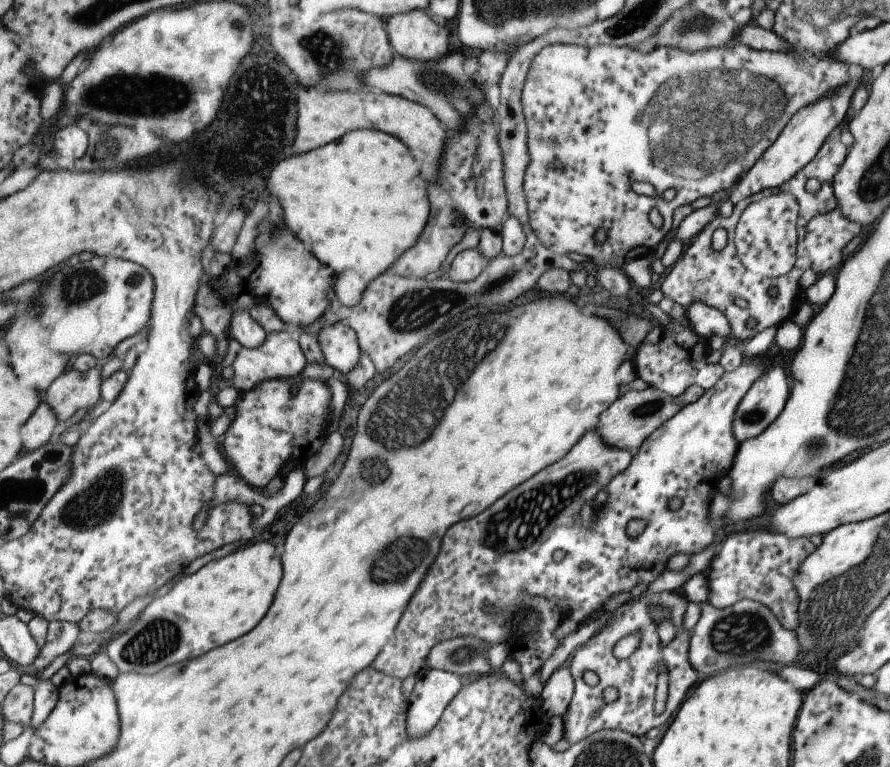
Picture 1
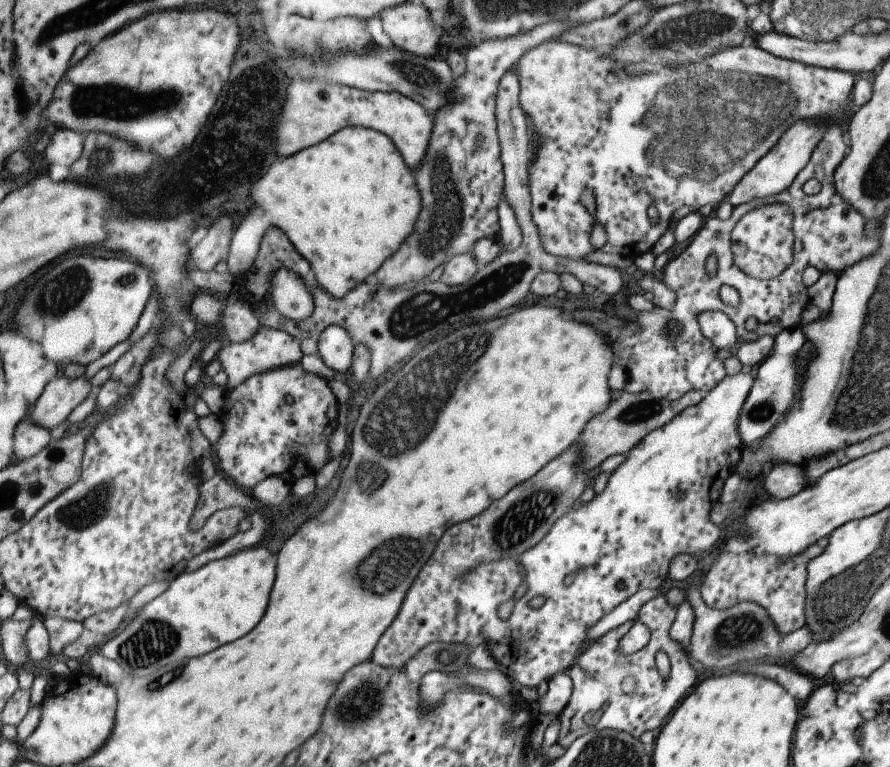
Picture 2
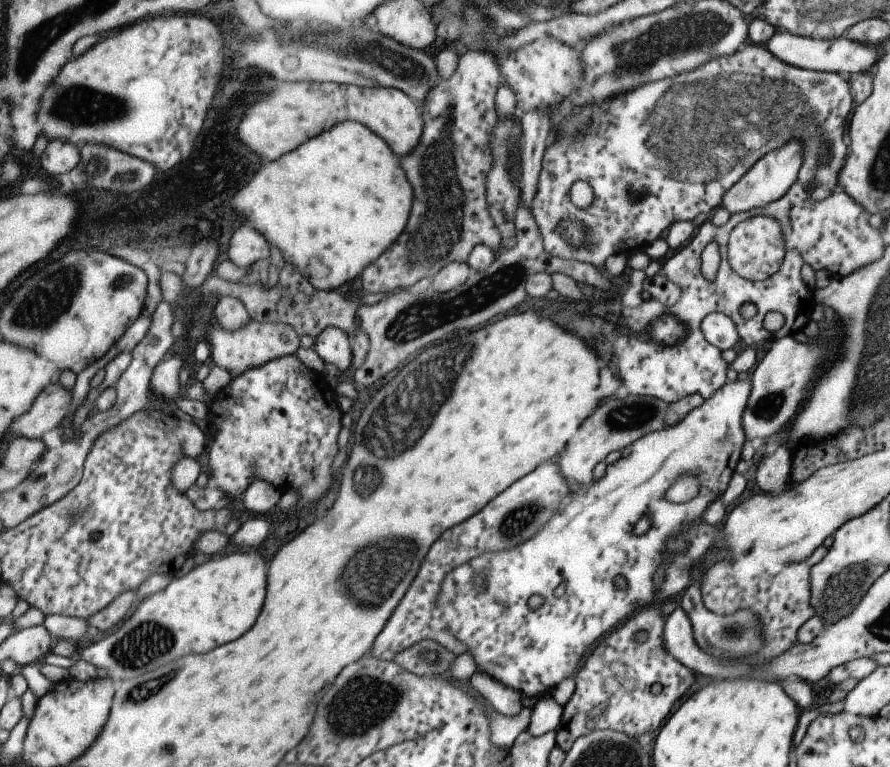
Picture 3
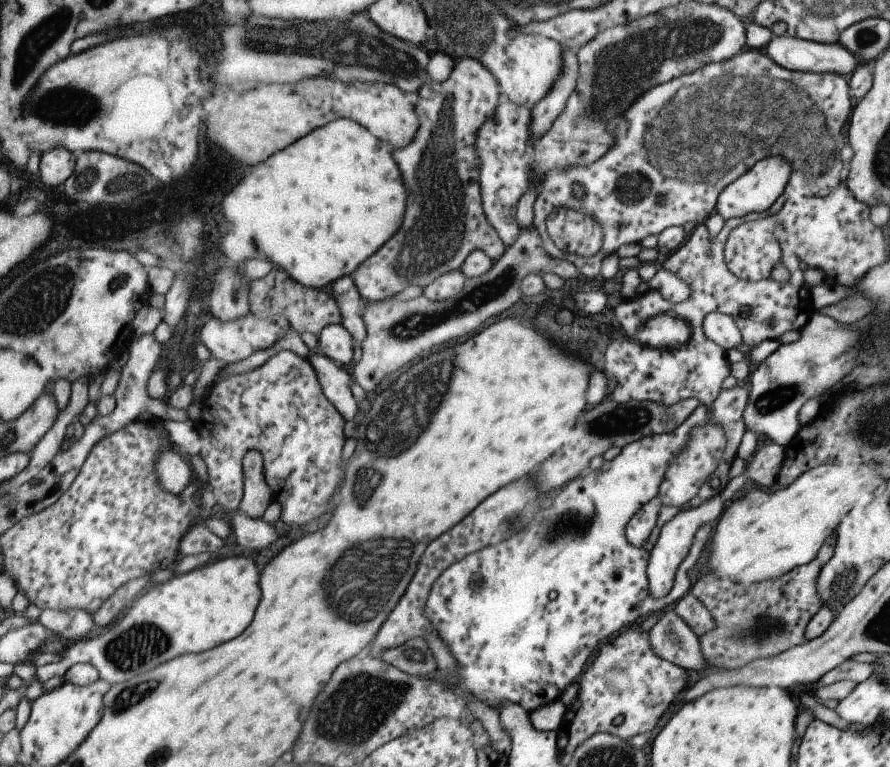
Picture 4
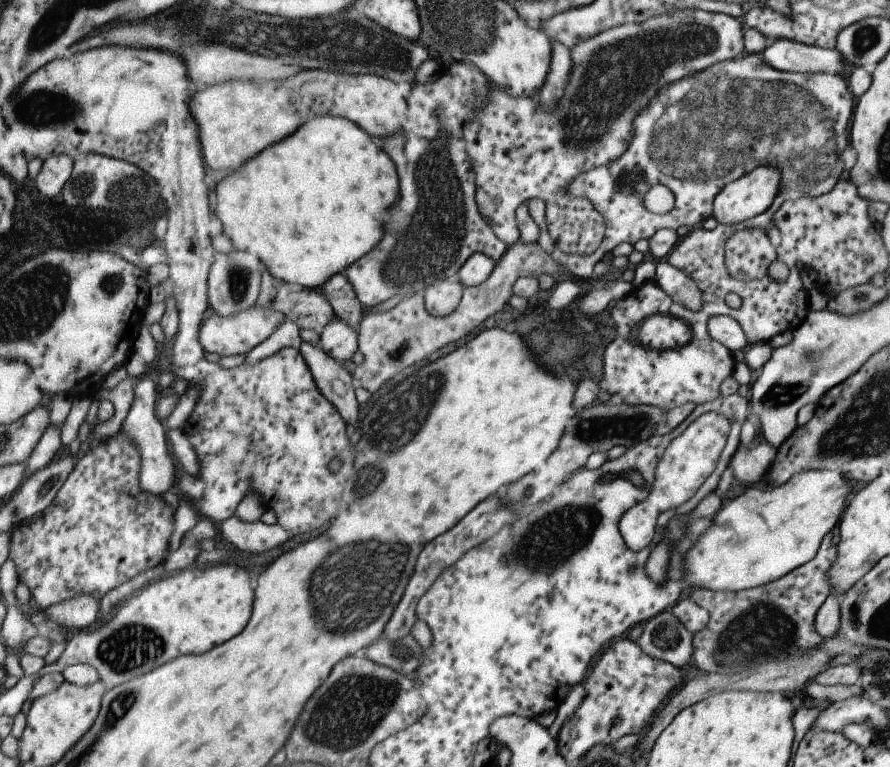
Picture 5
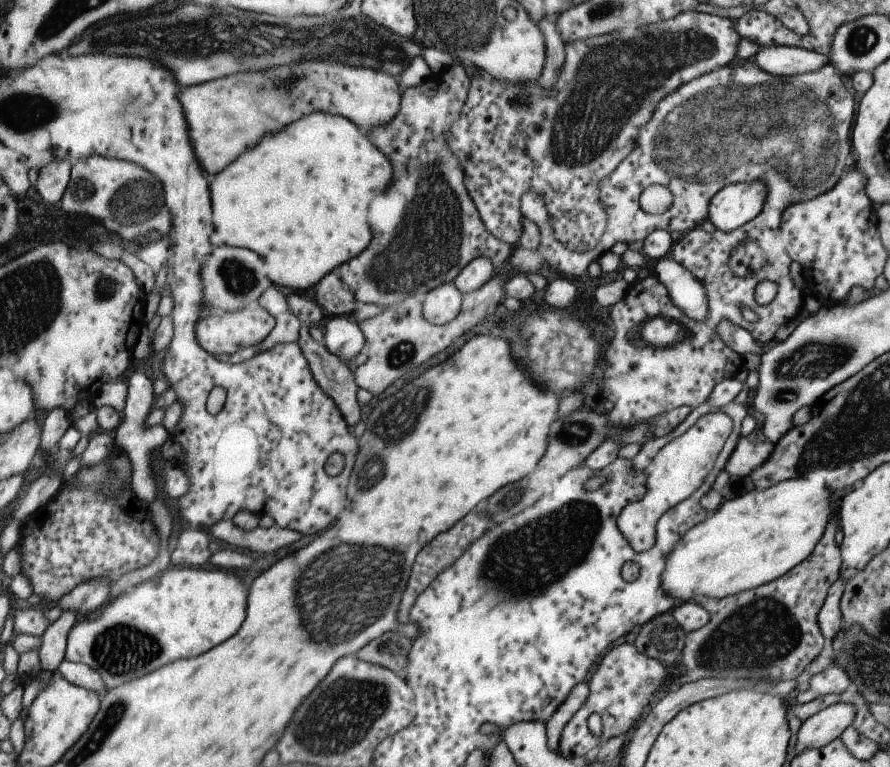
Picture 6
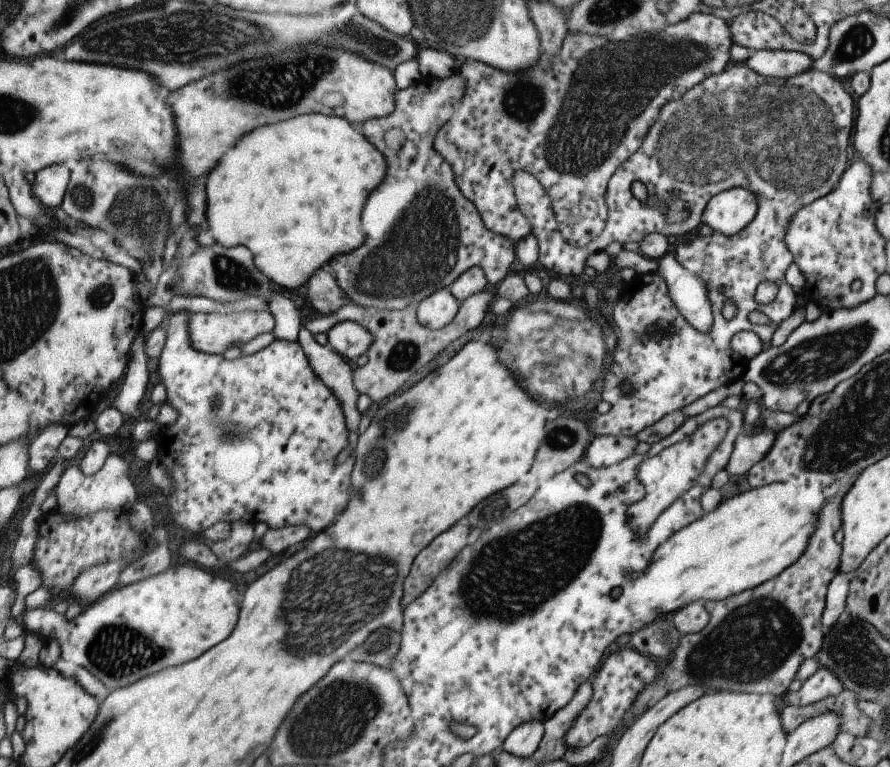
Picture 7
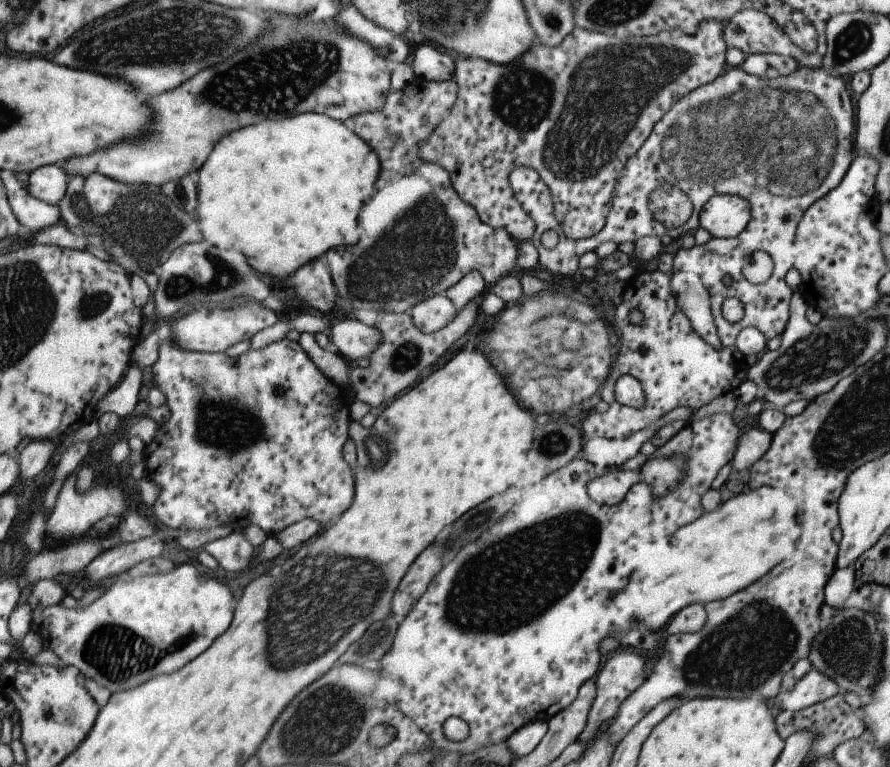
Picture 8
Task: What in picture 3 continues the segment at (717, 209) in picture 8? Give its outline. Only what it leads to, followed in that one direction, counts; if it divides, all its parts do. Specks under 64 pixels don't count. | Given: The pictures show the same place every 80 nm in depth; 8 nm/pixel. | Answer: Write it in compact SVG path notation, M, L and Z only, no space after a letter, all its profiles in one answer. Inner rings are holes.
M789 139L778 149L763 155L752 167L722 196L721 207L727 212L741 213L781 198L787 189L795 182L799 167L802 163L802 144L797 139Z

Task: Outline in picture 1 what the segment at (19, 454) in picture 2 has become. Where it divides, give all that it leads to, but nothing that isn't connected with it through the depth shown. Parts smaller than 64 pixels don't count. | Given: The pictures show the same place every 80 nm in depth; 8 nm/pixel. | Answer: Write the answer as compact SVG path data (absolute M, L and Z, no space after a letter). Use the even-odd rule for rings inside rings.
M49 401L38 406L34 415L21 428L24 452L34 451L46 445L57 430L60 418Z

